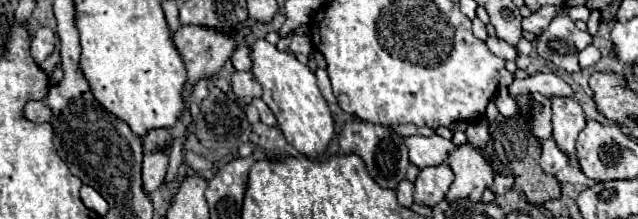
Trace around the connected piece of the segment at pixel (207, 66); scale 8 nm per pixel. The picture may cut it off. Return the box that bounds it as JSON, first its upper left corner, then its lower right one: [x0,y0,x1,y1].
[174,20,256,98]

